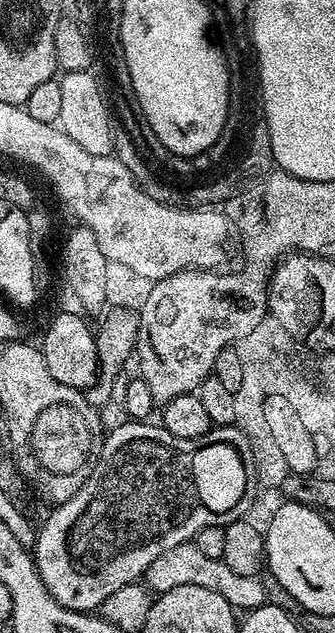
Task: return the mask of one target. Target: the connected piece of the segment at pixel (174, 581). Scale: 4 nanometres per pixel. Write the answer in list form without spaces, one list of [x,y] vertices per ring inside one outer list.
[[[186,543],[171,547],[171,551],[163,551],[163,555],[159,555],[159,559],[155,559],[155,563],[147,567],[143,581],[157,595],[175,587],[207,587],[207,591],[219,591],[219,595],[223,595],[223,599],[227,599],[227,603],[231,603],[237,611],[252,611],[267,604],[264,583],[260,576],[235,575],[235,571],[231,571],[225,561],[203,555],[203,551],[199,551],[195,543]]]

